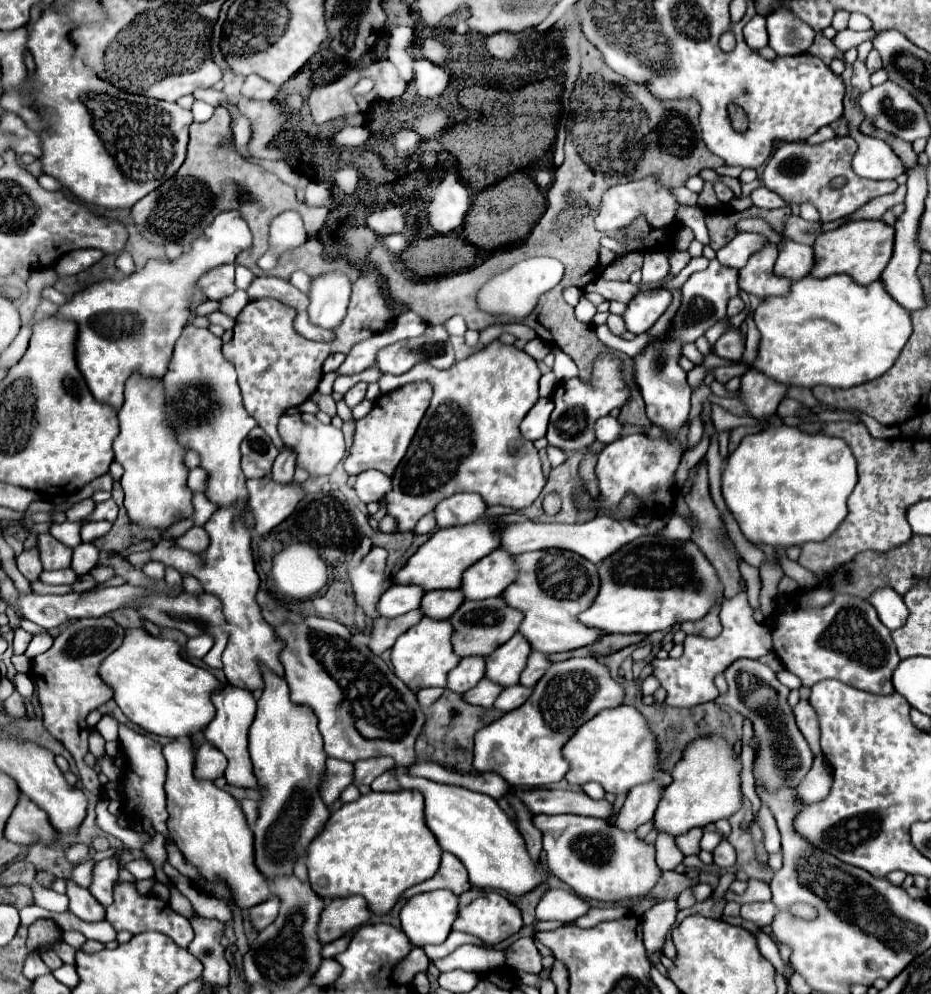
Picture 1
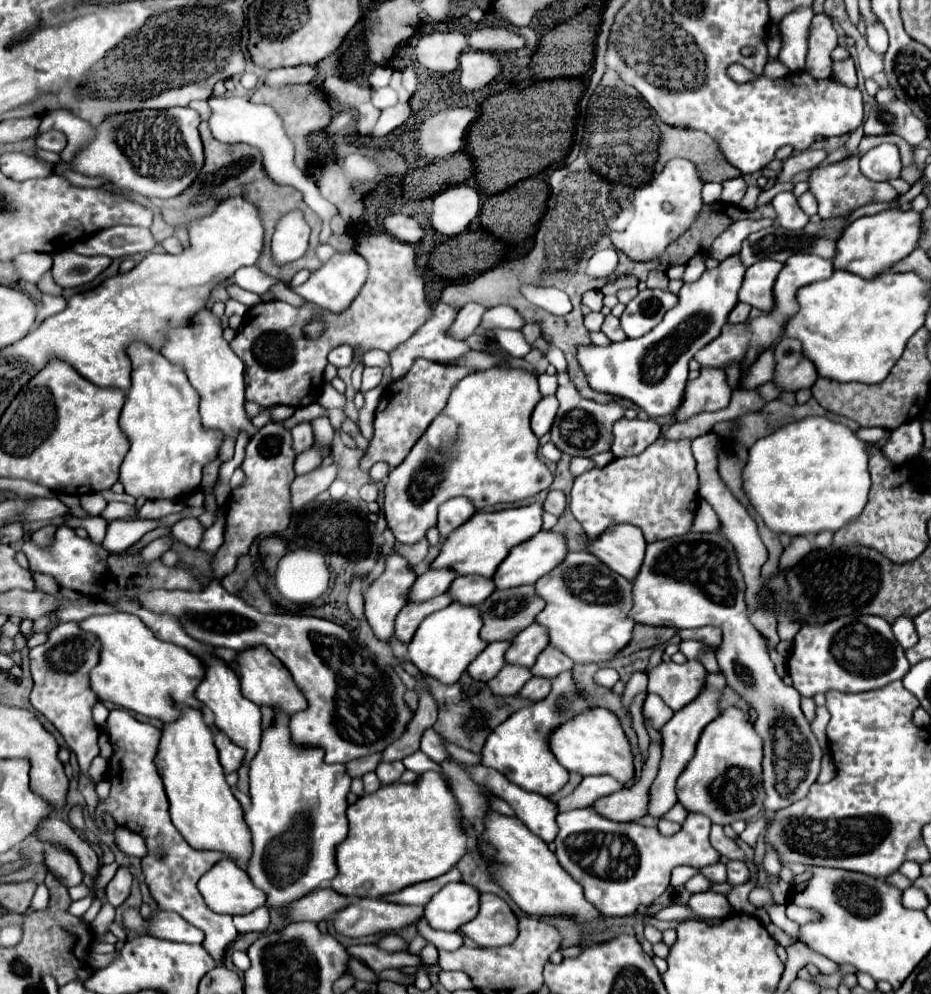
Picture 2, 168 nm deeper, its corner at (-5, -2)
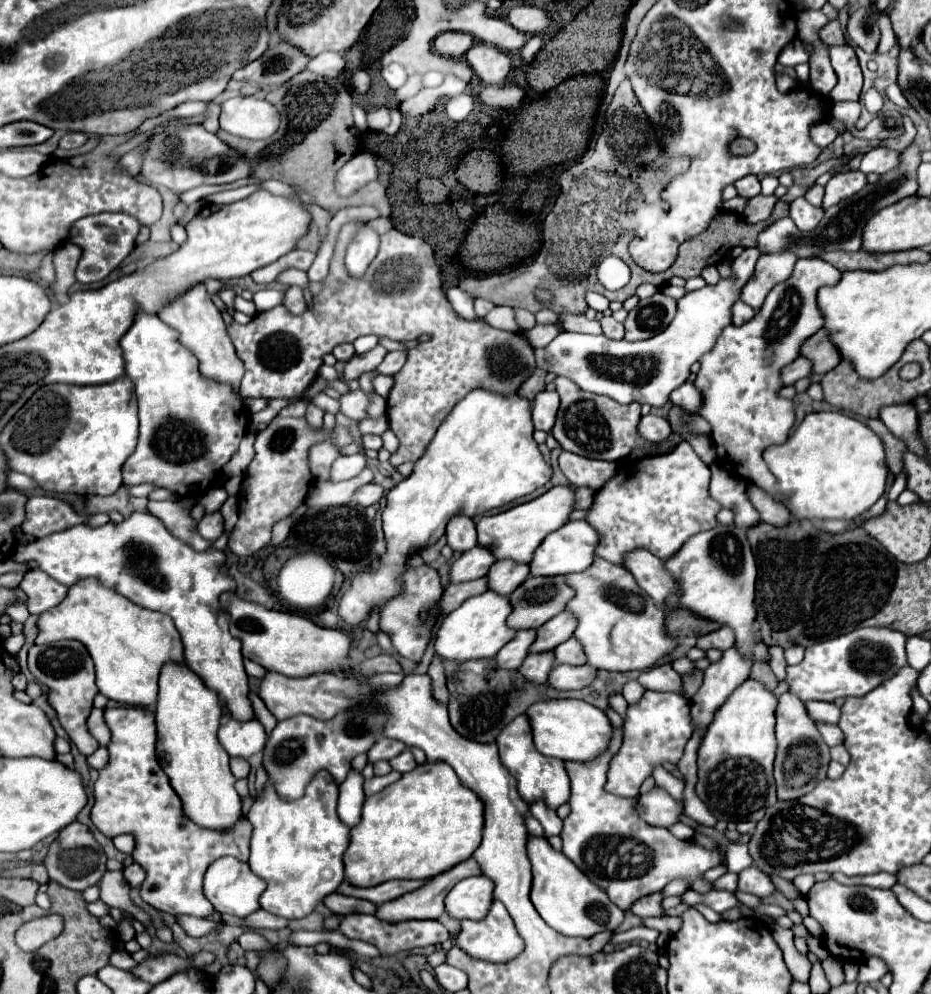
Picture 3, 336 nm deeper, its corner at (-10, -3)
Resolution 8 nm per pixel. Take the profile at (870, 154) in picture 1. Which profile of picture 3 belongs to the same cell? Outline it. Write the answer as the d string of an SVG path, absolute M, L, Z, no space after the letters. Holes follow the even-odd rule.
M873 148L863 156L859 170L863 174L869 174L869 172L885 174L893 170L897 164L899 164L899 152L889 150L889 148Z

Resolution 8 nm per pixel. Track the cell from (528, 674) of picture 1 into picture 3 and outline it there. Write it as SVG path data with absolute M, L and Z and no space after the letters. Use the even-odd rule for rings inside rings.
M569 638L561 646L557 646L555 648L555 658L557 658L559 664L571 664L571 666L579 666L579 664L587 662L583 646L577 638Z

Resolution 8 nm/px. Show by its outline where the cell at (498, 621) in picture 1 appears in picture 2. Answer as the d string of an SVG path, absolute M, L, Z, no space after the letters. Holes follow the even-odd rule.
M528 585L494 591L484 603L478 605L478 609L484 621L480 639L486 643L512 641L512 637L534 623L536 615L544 609L544 601L540 601Z

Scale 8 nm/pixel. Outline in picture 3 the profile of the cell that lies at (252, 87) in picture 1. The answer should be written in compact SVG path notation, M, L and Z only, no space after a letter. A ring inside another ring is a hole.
M323 52L309 62L309 70L321 76L339 76L345 68L345 58L339 52Z

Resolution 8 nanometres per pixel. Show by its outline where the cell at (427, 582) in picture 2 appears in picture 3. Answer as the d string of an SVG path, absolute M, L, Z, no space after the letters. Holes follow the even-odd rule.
M475 546L469 552L463 552L459 560L451 564L451 582L465 582L473 578L481 578L489 572L495 556L485 546Z

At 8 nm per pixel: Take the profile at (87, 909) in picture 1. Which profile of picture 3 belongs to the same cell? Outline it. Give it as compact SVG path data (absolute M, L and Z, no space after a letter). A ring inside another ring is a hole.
M71 822L65 830L61 830L43 860L49 872L49 880L57 884L91 884L91 886L95 886L101 880L105 872L105 862L107 856L101 844L95 840L91 830L81 822Z

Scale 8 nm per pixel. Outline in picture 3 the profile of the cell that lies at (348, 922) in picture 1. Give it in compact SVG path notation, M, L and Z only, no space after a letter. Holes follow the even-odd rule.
M469 858L443 874L437 874L429 878L421 888L393 900L385 902L377 908L375 916L387 922L401 922L401 920L415 920L419 916L431 916L439 918L445 912L445 896L451 892L451 888L467 878L467 876L479 876L481 868L475 858Z

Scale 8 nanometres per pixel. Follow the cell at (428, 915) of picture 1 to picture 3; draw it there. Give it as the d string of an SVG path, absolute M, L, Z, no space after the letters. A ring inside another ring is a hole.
M487 876L465 878L449 892L445 900L445 910L457 920L481 920L495 900L493 888L495 884Z

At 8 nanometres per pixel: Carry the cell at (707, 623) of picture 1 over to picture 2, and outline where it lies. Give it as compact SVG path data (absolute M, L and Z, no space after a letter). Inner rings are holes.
M698 627L698 629L682 629L680 639L694 639L704 645L720 645L722 643L722 631L718 627Z

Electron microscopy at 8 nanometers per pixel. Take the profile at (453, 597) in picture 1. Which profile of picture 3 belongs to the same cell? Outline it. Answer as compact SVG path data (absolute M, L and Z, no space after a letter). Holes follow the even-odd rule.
M499 560L491 566L487 578L489 590L497 590L497 594L509 596L529 578L529 564L517 564L515 560Z

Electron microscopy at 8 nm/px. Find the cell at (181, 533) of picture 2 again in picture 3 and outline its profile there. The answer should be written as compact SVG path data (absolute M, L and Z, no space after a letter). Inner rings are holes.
M211 512L211 514L205 514L203 520L199 522L199 534L203 534L203 538L207 540L217 540L225 528L223 528L223 516L221 512Z

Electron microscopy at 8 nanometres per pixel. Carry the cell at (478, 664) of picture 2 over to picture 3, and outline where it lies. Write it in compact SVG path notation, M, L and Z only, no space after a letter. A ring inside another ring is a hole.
M519 630L517 636L505 644L499 654L495 656L499 666L505 666L509 670L515 670L521 666L521 662L527 658L529 654L529 648L533 644L533 640L537 638L537 630Z

